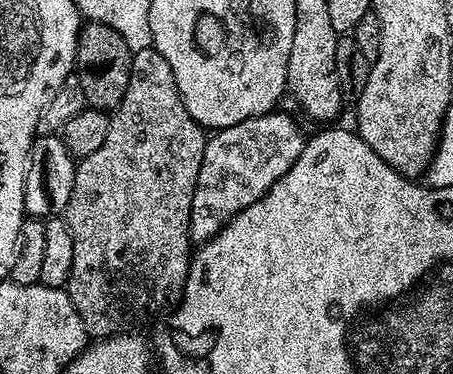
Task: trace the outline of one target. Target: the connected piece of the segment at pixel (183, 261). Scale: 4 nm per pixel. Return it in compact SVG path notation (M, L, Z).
M154 48L133 52L130 63L130 83L126 83L126 95L122 95L122 103L111 114L111 119L110 131L102 147L98 147L94 155L79 158L74 175L74 191L70 191L70 203L66 214L70 235L74 239L74 267L70 271L66 292L82 319L84 330L92 339L115 337L131 330L133 328L131 325L138 324L147 313L156 313L164 308L167 310L173 303L179 302L180 294L184 291L184 280L188 274L190 260L190 248L188 249L190 207L194 203L194 187L198 183L198 167L202 167L206 140L204 126L193 119L190 111L186 111L186 103L182 103L182 95L178 91L178 83L174 83L174 71L170 71L170 63L166 63L166 59L162 59L162 55Z

